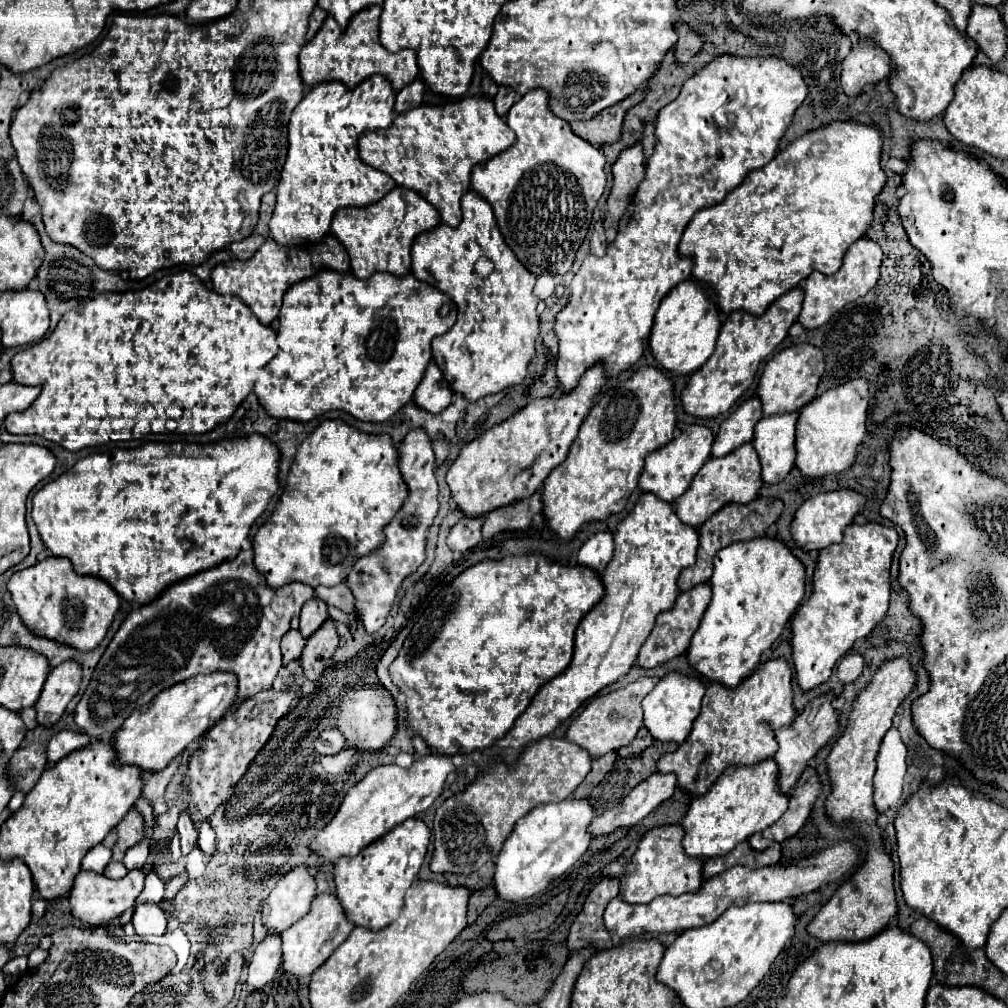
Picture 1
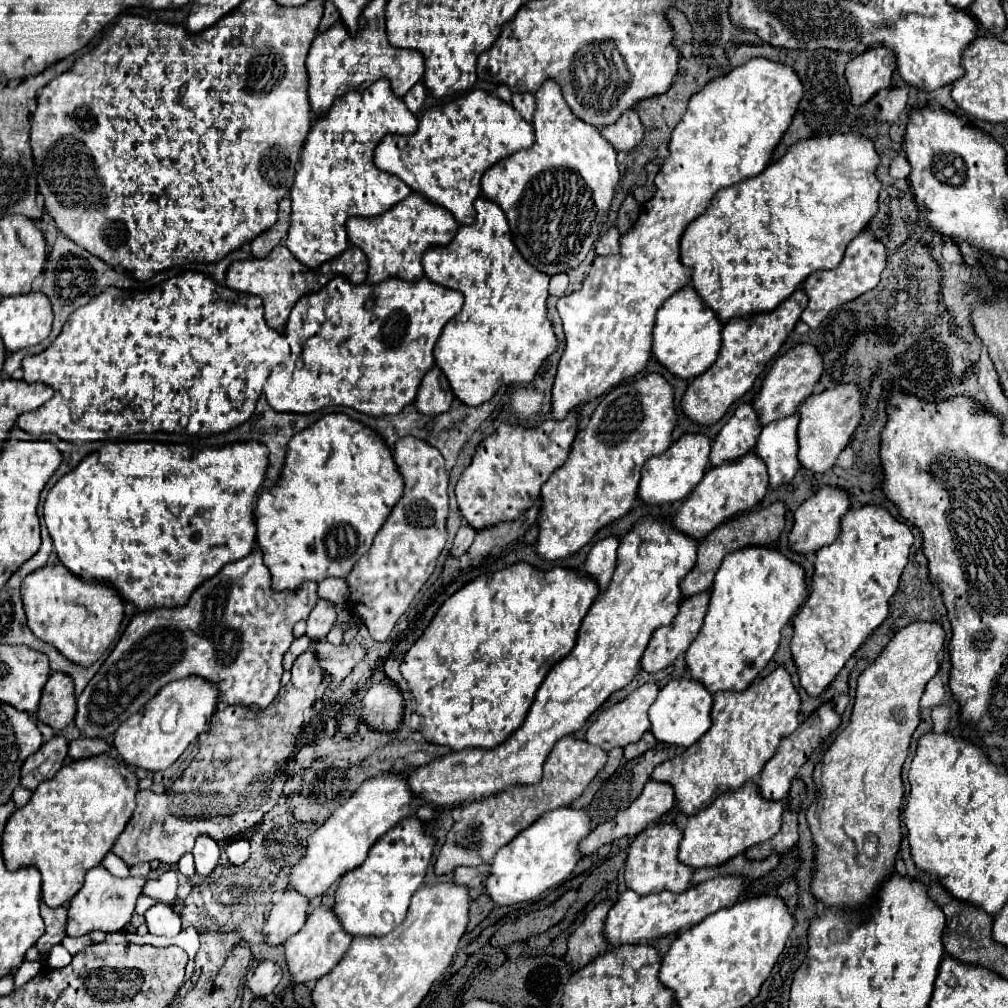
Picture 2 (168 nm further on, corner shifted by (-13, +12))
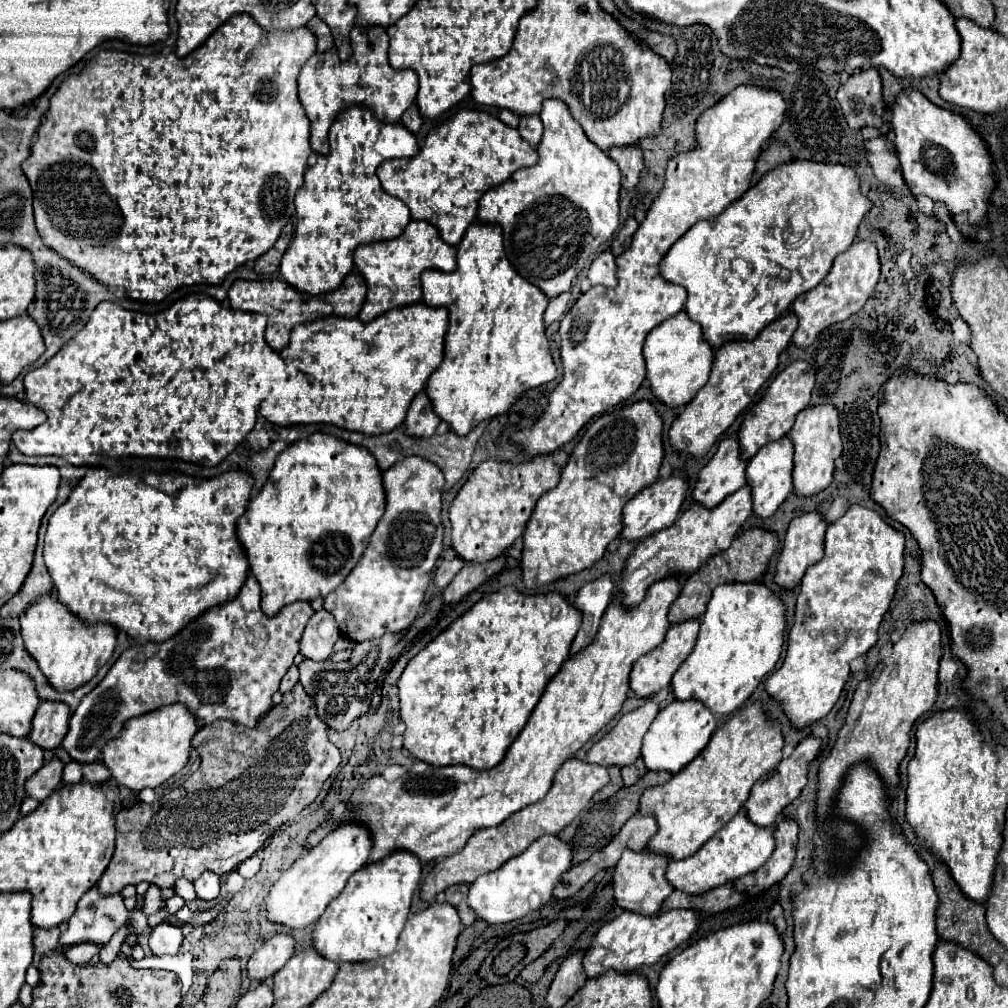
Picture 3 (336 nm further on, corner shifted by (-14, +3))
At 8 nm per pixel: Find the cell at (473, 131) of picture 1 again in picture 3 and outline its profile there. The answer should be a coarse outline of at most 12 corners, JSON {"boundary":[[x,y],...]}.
{"boundary":[[462,109],[418,155],[384,161],[386,193],[462,241],[480,197],[538,161],[486,111]]}

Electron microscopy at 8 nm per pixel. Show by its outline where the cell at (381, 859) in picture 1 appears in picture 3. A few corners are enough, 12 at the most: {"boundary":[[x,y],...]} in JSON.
{"boundary":[[364,865],[328,905],[314,947],[332,961],[396,949],[422,865]]}

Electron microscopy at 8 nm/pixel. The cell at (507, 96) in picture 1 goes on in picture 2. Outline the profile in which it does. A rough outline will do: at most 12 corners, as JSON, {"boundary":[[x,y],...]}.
{"boundary":[[513,94],[513,108],[527,120],[533,120],[533,94]]}

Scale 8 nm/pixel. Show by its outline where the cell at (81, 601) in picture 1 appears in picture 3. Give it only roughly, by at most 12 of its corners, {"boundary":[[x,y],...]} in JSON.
{"boundary":[[54,595],[20,615],[24,647],[58,691],[88,683],[116,627]]}

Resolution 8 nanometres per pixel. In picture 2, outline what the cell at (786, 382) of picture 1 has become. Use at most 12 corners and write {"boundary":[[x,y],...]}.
{"boundary":[[811,344],[773,362],[753,400],[761,426],[795,414],[823,362]]}

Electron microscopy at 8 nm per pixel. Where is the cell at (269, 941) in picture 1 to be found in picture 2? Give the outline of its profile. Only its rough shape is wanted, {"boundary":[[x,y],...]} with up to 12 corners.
{"boundary":[[263,960],[247,978],[247,988],[257,998],[273,992],[281,968]]}

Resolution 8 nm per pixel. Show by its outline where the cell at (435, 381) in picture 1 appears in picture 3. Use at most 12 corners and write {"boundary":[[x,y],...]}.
{"boundary":[[426,391],[406,415],[406,433],[430,437],[440,425]]}

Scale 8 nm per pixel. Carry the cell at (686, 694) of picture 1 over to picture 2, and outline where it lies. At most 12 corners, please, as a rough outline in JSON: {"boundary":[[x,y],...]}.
{"boundary":[[691,678],[649,708],[657,742],[689,748],[711,726],[713,696]]}

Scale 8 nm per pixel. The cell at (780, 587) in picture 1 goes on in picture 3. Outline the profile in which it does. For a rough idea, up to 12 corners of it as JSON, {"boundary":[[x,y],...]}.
{"boundary":[[712,591],[676,699],[730,715],[776,667],[786,605]]}

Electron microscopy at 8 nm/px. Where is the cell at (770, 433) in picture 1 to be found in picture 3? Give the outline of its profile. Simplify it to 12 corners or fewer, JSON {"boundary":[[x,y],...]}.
{"boundary":[[788,437],[748,461],[756,515],[770,517],[790,495]]}

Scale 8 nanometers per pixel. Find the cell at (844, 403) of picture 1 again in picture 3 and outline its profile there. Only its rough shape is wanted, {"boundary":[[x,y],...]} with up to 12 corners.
{"boundary":[[806,407],[790,431],[794,491],[832,483],[842,455],[840,413]]}

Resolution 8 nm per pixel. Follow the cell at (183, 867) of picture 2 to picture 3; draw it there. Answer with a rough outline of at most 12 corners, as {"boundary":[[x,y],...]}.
{"boundary":[[180,879],[174,891],[184,901],[196,901],[198,895],[188,879]]}

